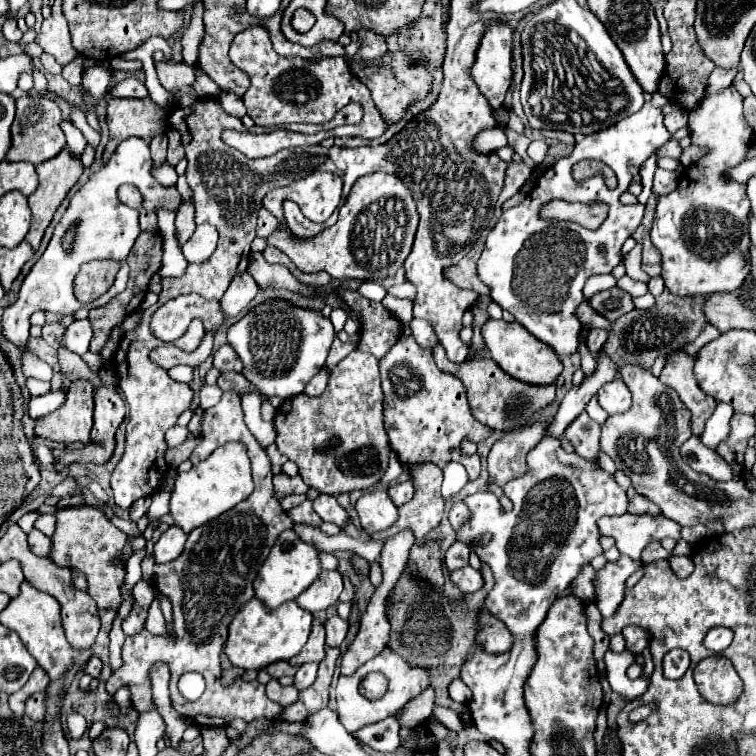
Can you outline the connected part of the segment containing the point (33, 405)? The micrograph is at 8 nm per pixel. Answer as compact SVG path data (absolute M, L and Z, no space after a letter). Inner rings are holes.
M62 385L56 391L50 391L46 395L32 397L30 403L28 403L28 415L34 419L34 417L40 417L40 415L52 413L54 409L58 409L64 403L64 397L66 397L68 389L70 389L70 385Z

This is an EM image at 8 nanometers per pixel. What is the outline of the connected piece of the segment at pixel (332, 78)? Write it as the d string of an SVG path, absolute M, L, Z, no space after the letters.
M252 27L234 37L230 59L250 77L250 89L244 93L244 105L256 125L276 127L282 123L324 123L350 101L358 101L364 109L364 117L358 125L354 125L354 137L376 139L388 129L382 113L376 109L376 103L370 97L368 87L350 71L344 57L288 59L272 49L268 31L264 27Z

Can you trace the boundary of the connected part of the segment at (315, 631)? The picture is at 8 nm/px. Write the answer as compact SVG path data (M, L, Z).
M314 619L308 643L304 645L304 649L296 657L292 657L290 663L302 665L308 661L322 661L322 659L324 659L324 625L320 619Z

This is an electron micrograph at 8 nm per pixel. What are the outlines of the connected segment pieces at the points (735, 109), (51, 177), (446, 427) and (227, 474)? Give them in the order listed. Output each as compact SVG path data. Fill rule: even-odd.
M728 87L716 95L706 95L702 103L690 113L690 137L692 145L704 147L706 155L698 159L692 167L688 167L678 181L678 187L658 199L658 207L654 213L654 227L650 231L652 243L662 253L662 277L666 287L674 295L712 295L718 291L734 291L738 289L750 273L748 249L752 247L748 237L748 215L750 201L746 195L746 185L736 183L726 173L730 167L736 167L746 159L746 153L752 145L754 131L744 121L742 115L742 97L734 87Z
M64 147L56 157L52 157L52 159L48 159L48 161L36 165L36 171L38 171L40 183L38 183L38 189L28 197L30 211L32 211L32 225L30 225L30 231L28 231L28 235L26 235L26 241L32 245L34 251L38 249L38 245L40 245L40 241L42 241L42 235L44 235L46 227L50 225L50 221L52 221L56 209L60 207L62 199L64 199L66 193L72 189L72 185L78 181L78 177L82 175L84 165L82 165L82 161L80 161L76 155L70 153L68 147Z
M414 337L398 339L380 359L380 375L384 391L384 427L400 461L404 461L406 467L422 461L444 467L454 459L468 469L470 481L474 481L480 475L480 459L478 455L464 457L460 453L460 441L470 437L478 443L490 435L490 429L474 419L462 381L440 371L432 359L432 349L420 347Z
M226 443L218 447L208 459L194 465L188 473L178 473L174 491L170 497L170 515L182 531L190 533L192 529L236 507L252 491L254 491L254 485L252 485L252 475L250 475L250 459L246 455L244 445Z

